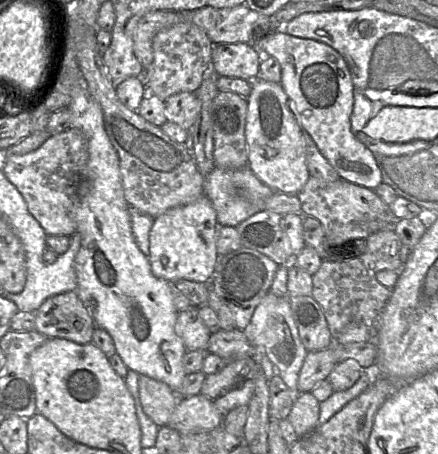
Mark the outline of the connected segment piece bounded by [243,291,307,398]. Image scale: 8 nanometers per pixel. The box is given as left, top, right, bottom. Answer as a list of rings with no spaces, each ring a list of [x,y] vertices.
[[[269,291],[256,307],[250,323],[243,331],[253,347],[264,348],[276,373],[280,375],[296,398],[300,393],[298,390],[298,376],[307,350],[300,340],[288,296],[279,297]]]

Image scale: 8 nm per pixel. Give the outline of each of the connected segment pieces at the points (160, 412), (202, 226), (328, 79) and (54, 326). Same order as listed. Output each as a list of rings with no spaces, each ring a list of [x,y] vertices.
[[[144,375],[139,376],[139,396],[144,413],[159,428],[168,425],[180,398],[167,384]]]
[[[205,194],[190,204],[171,208],[154,218],[149,233],[152,274],[171,284],[178,280],[209,283],[219,257],[216,248],[218,227],[216,212]]]
[[[278,30],[253,46],[263,56],[272,56],[280,63],[281,85],[296,108],[297,120],[340,178],[375,190],[382,183],[381,172],[373,153],[351,131],[353,82],[343,56],[326,43]]]
[[[76,291],[47,298],[33,313],[35,330],[46,337],[92,343],[96,325]]]

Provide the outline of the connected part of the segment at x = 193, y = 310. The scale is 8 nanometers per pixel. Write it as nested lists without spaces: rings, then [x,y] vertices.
[[[190,307],[178,312],[175,333],[182,340],[187,351],[207,352],[210,331],[198,314],[199,307]]]

